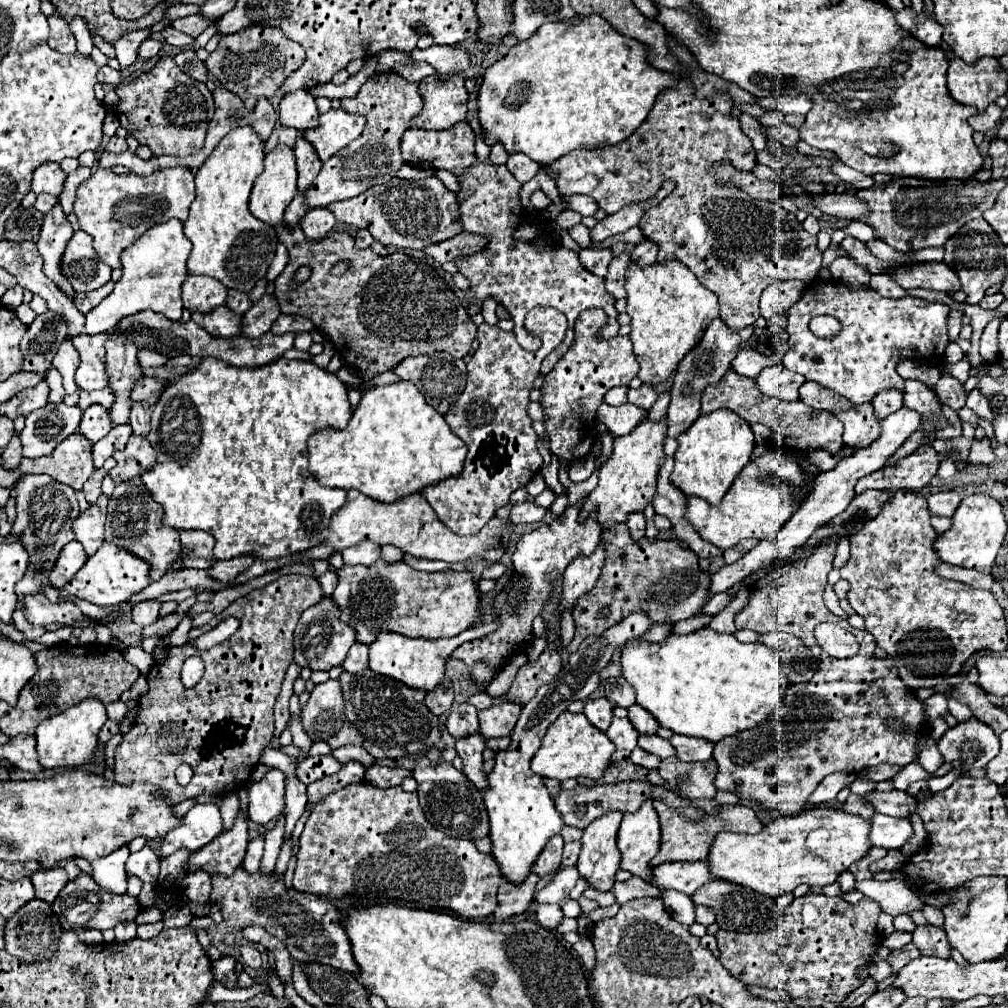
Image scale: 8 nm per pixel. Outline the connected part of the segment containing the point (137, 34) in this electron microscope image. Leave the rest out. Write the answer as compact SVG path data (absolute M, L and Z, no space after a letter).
M139 29L139 31L131 31L127 35L123 35L113 47L117 53L117 61L121 65L121 69L133 65L137 61L139 55L139 47L145 39L151 37L151 29Z

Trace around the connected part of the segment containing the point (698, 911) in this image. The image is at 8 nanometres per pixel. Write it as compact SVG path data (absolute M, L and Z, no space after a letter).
M697 905L697 907L695 907L695 921L701 923L701 925L711 925L711 923L715 923L715 913L713 913L713 909L703 907L703 905Z

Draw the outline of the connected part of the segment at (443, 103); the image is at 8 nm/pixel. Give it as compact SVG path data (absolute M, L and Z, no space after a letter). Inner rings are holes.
M449 75L447 79L443 77L425 77L421 81L421 95L425 101L423 111L419 113L419 117L415 117L411 121L413 125L419 125L423 129L447 129L459 121L465 121L467 115L467 89L463 85L463 77L461 75Z

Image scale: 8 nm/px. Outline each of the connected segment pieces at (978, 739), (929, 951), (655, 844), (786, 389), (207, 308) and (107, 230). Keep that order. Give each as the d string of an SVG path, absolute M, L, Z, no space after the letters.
M971 717L949 729L937 747L953 769L983 769L999 753L999 737L989 725Z
M927 925L927 927L917 927L913 933L913 943L925 957L941 957L941 959L951 959L951 947L949 941L943 933L943 929Z
M645 801L639 811L623 815L617 831L617 847L621 851L621 869L637 877L649 877L649 861L661 845L659 817L653 801Z
M779 363L775 367L763 369L763 373L755 381L761 393L769 393L785 401L796 401L799 399L799 387L805 383L805 377L785 369L785 365Z
M189 275L183 283L183 305L189 311L211 313L211 309L225 303L227 289L211 277Z
M187 167L157 169L147 177L135 173L115 175L111 169L97 169L83 185L79 185L73 213L77 215L79 227L93 237L93 249L99 259L117 269L121 267L119 255L125 247L153 225L165 223L173 217L185 221L193 199L195 175Z

